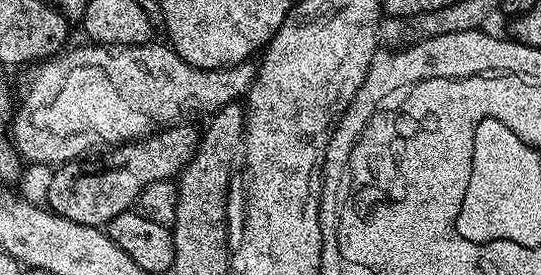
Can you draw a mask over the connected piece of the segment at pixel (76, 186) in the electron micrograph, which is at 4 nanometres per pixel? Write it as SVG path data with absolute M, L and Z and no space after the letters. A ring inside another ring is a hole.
M187 123L176 125L148 135L134 144L128 143L118 146L114 151L104 152L103 169L107 173L102 173L99 169L87 173L88 162L83 159L58 166L47 185L46 204L58 217L64 217L73 223L106 226L117 215L128 212L141 191L149 187L149 183L174 178L191 160L197 144L196 130L194 133L191 128Z

